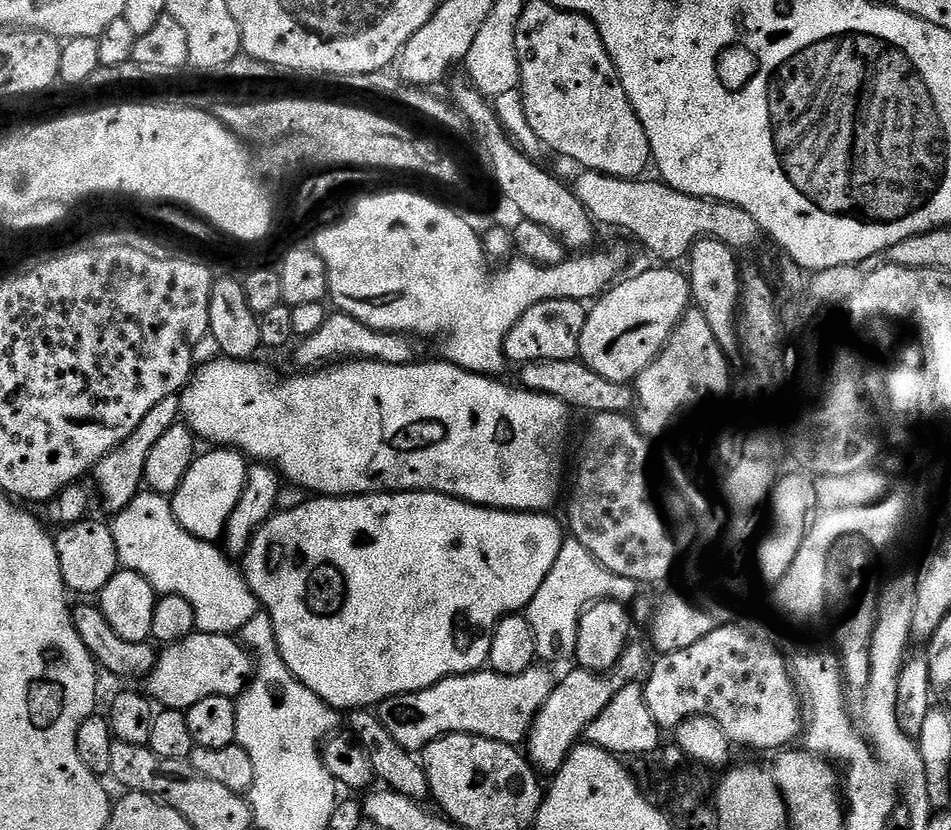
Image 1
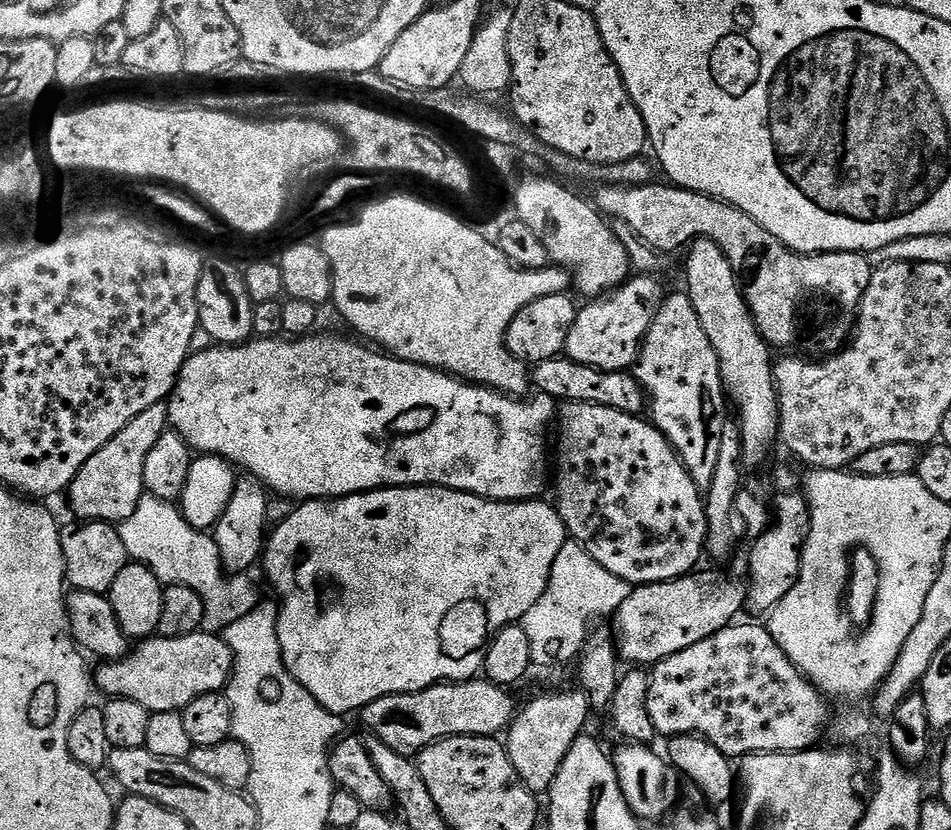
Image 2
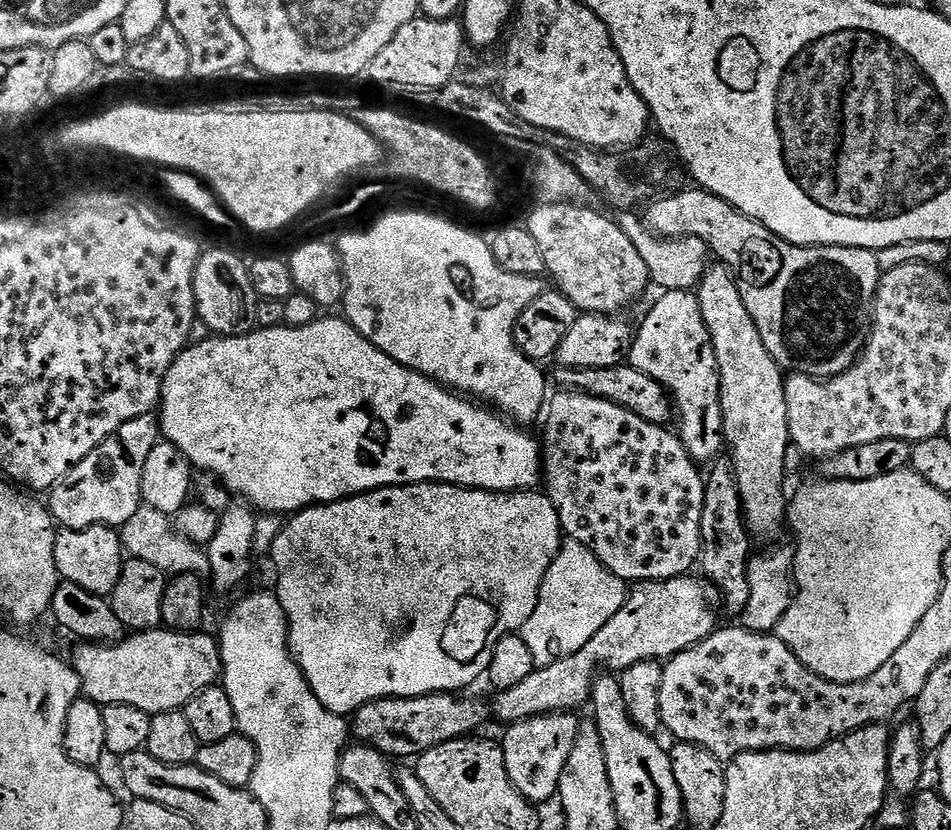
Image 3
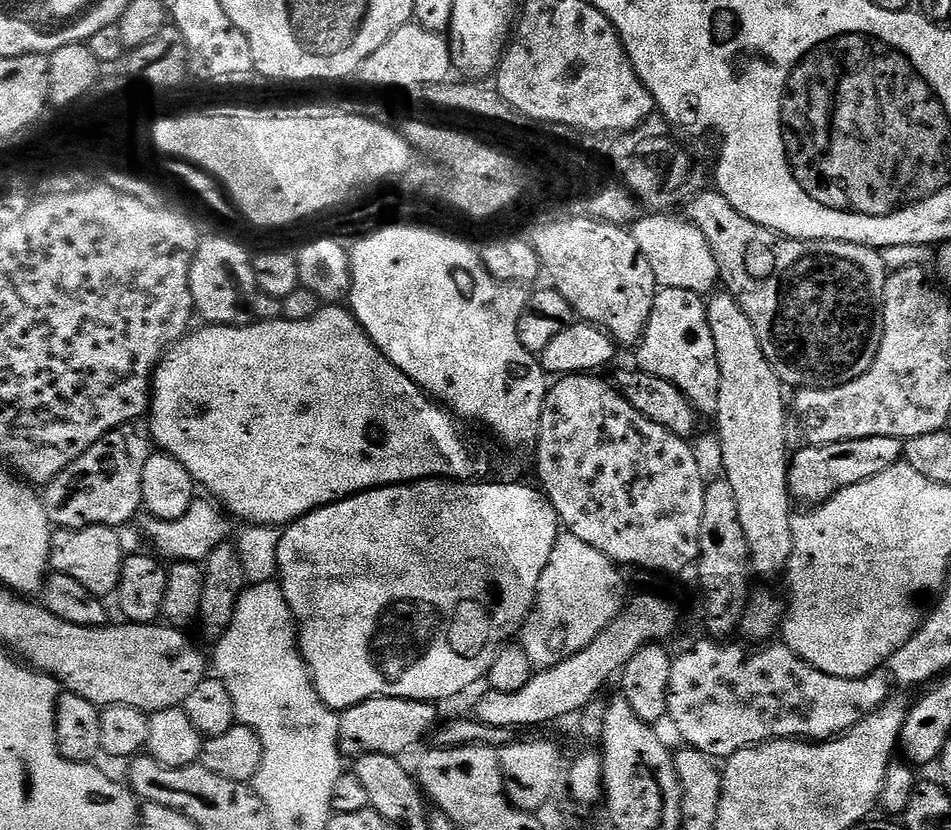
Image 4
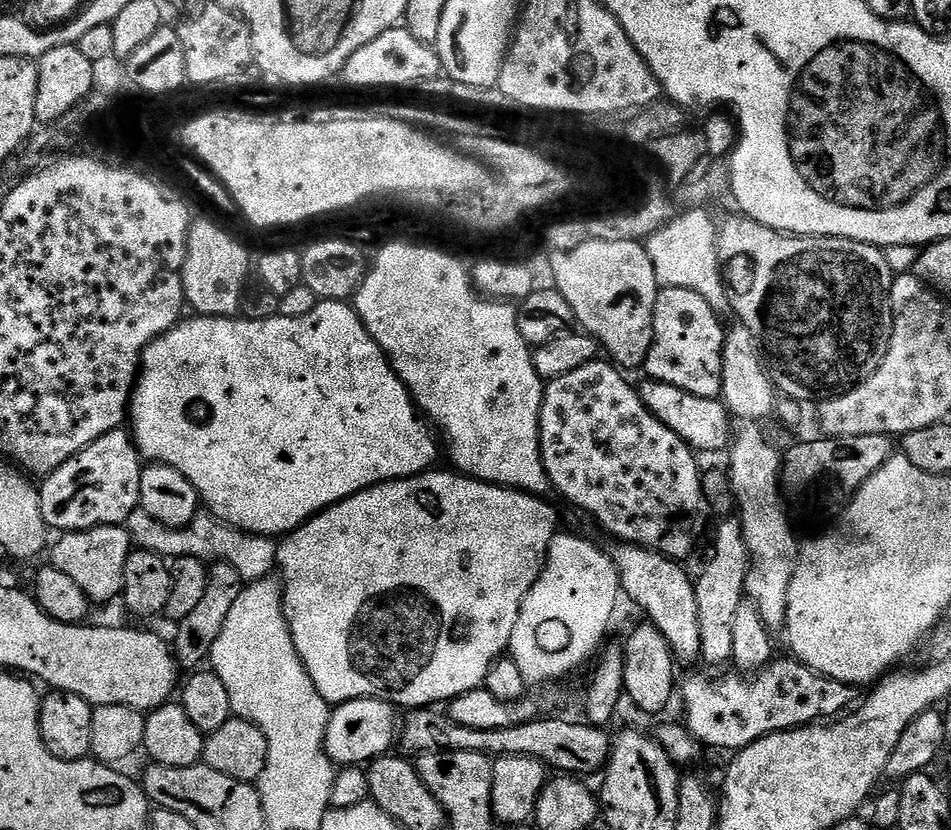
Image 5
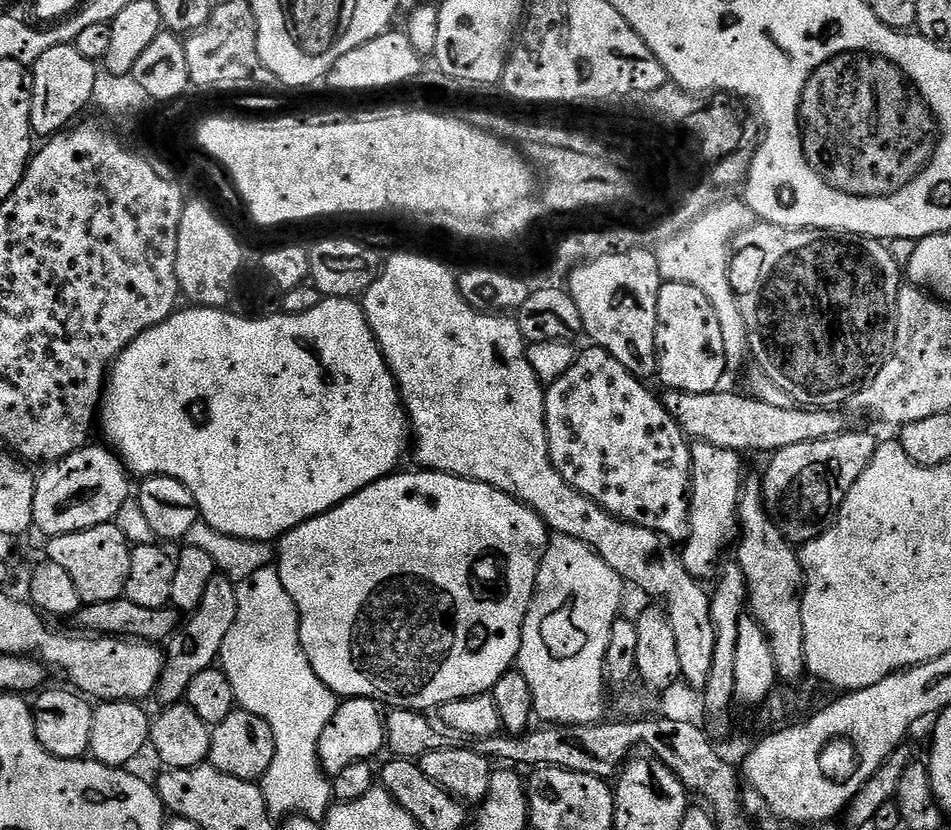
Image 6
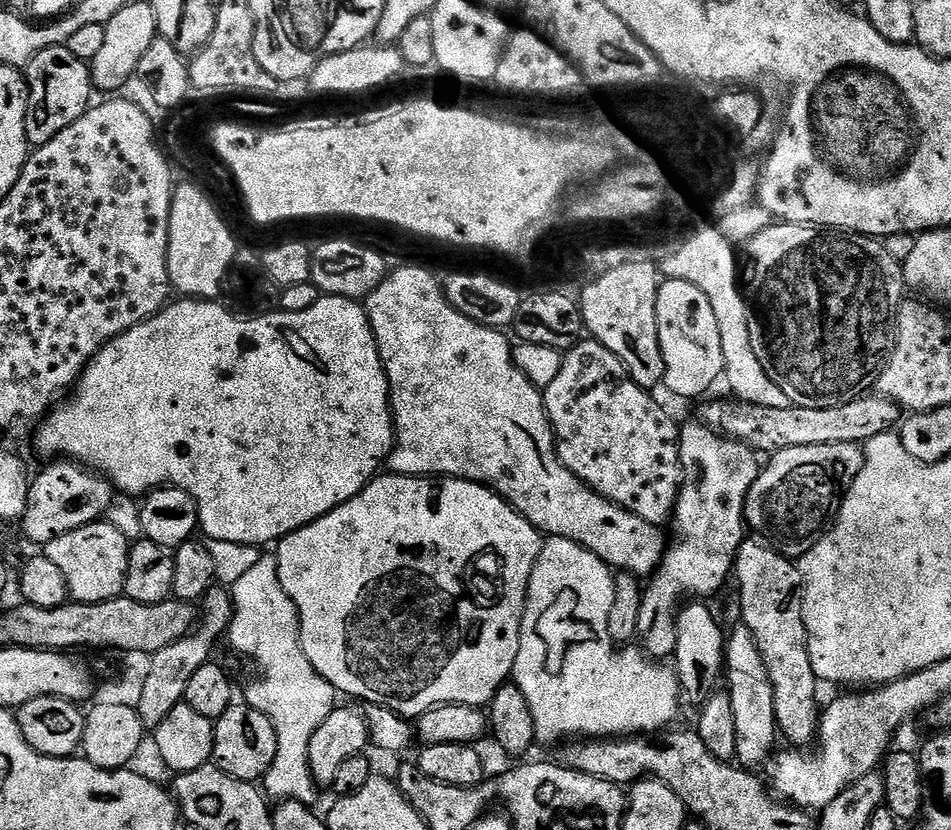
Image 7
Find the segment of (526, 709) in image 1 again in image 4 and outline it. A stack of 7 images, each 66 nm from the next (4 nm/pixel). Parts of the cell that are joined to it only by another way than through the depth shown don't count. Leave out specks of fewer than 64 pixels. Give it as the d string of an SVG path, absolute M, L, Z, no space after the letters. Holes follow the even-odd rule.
M375 696L352 708L343 709L340 717L340 751L345 757L355 758L366 754L386 754L387 756L403 757L403 752L408 752L420 739L427 737L437 727L437 705L422 700L403 700L402 698L390 698L389 696Z

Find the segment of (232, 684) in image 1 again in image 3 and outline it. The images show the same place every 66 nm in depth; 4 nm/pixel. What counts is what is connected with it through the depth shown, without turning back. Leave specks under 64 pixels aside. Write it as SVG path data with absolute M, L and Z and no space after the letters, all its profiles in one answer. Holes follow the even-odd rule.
M161 626L148 632L132 632L115 642L84 642L79 647L80 649L70 656L70 663L80 679L80 691L87 699L101 706L135 706L137 710L147 712L151 717L163 712L183 710L186 702L194 698L194 694L213 687L222 672L217 637L207 636L204 630L173 632Z

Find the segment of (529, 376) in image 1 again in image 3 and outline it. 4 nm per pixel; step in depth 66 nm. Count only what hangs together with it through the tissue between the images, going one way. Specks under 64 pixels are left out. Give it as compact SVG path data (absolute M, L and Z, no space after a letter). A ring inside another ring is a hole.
M625 362L609 368L562 368L557 367L557 389L565 392L585 392L598 398L606 398L606 402L614 402L630 414L638 414L638 418L646 418L646 422L667 425L668 419L673 419L674 405L668 391L650 374L642 374L642 370L633 368L631 363Z

